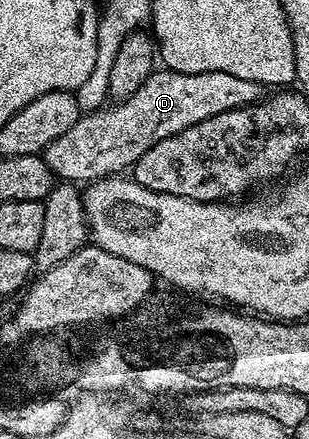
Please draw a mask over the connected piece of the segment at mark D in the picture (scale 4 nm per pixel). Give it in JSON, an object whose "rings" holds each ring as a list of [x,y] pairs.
{"rings":[[[162,68],[153,72],[139,91],[129,97],[106,104],[93,113],[82,113],[75,127],[52,141],[43,156],[54,178],[65,183],[88,183],[121,175],[132,170],[133,164],[147,155],[155,143],[179,131],[187,131],[187,127],[195,127],[195,123],[203,123],[203,119],[211,119],[211,115],[253,105],[262,97],[263,86],[259,83],[227,75],[227,71],[175,73]]]}

